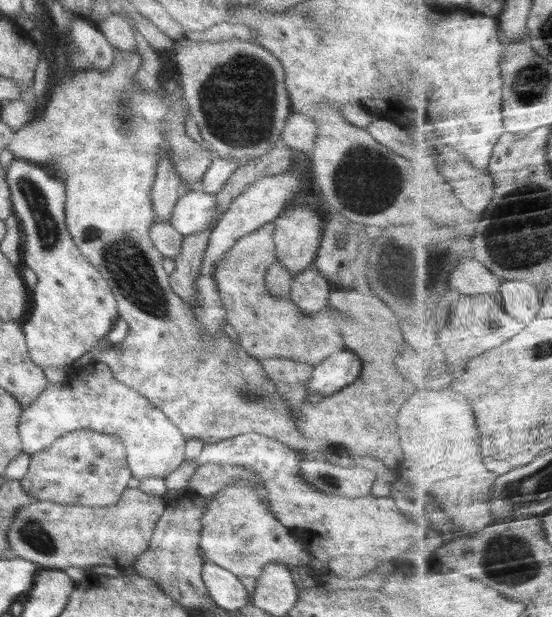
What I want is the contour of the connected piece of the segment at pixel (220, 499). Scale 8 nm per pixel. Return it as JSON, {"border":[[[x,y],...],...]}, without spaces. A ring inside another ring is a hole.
{"border":[[[244,478],[227,484],[214,496],[207,497],[207,508],[202,515],[200,548],[209,562],[217,564],[237,576],[251,576],[255,579],[261,575],[263,566],[268,563],[282,563],[293,567],[308,565],[310,562],[309,552],[304,549],[304,544],[299,540],[297,534],[284,526],[270,511],[270,506],[262,502],[257,493],[257,484]]]}

